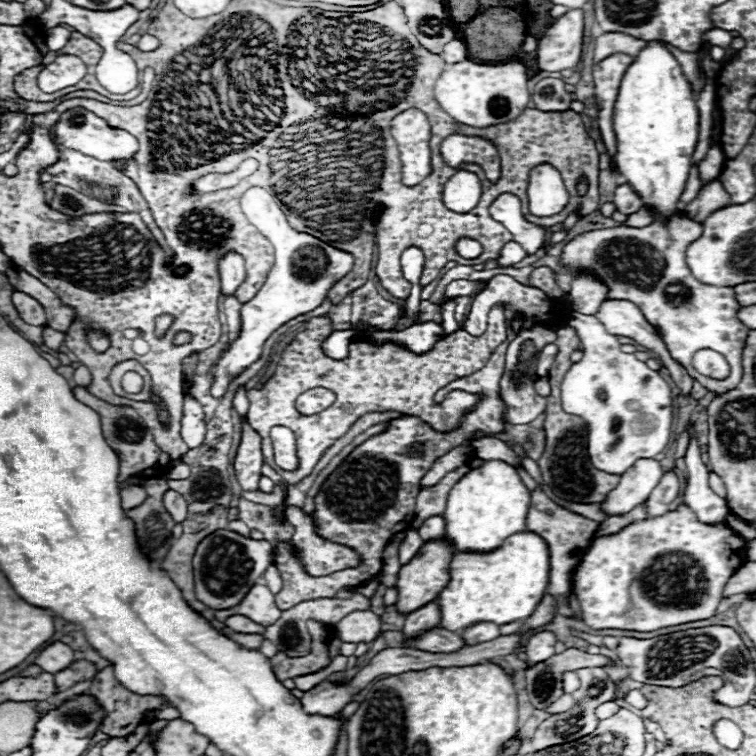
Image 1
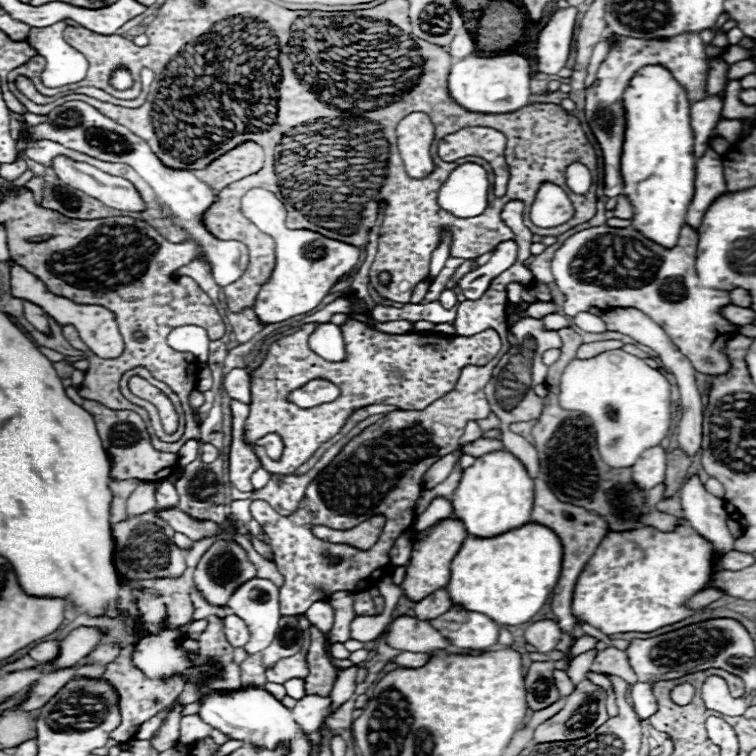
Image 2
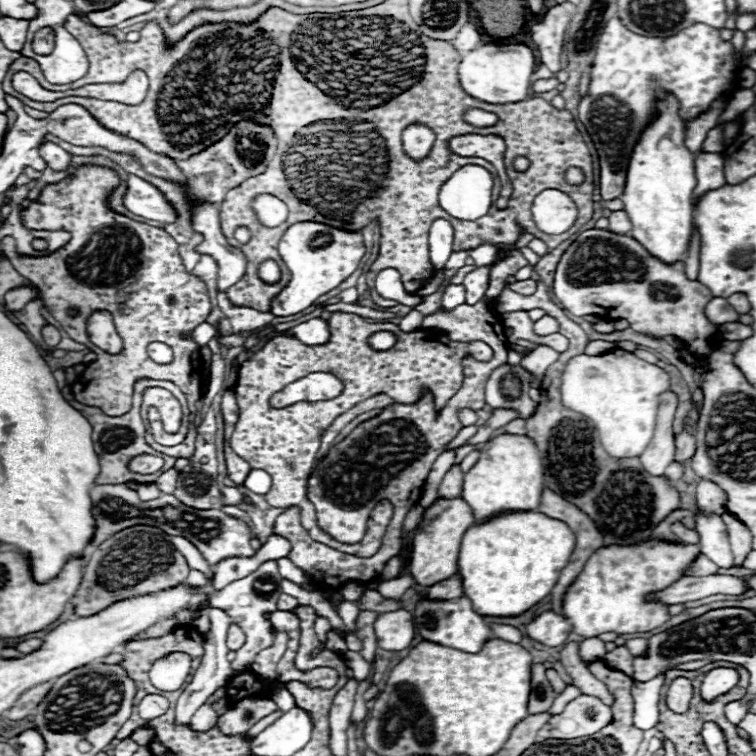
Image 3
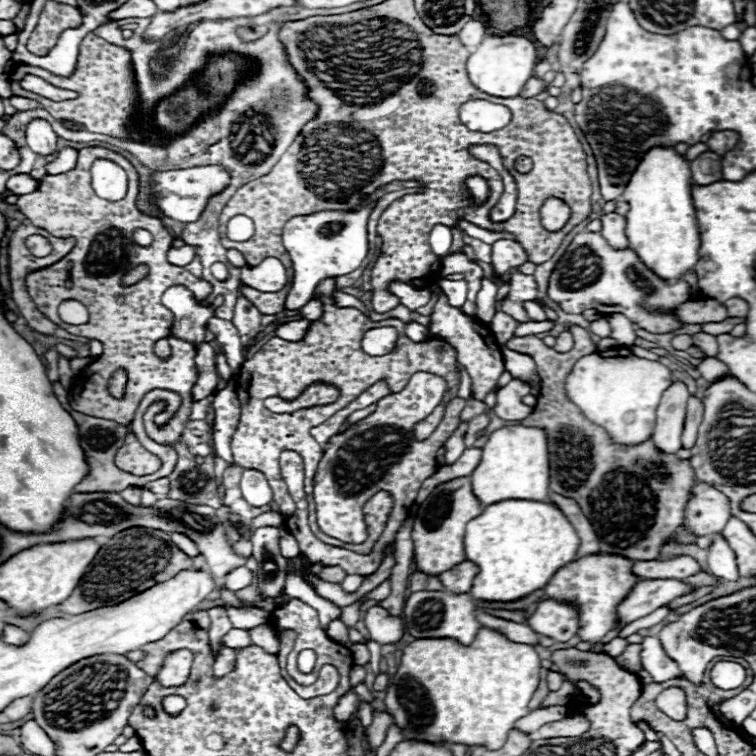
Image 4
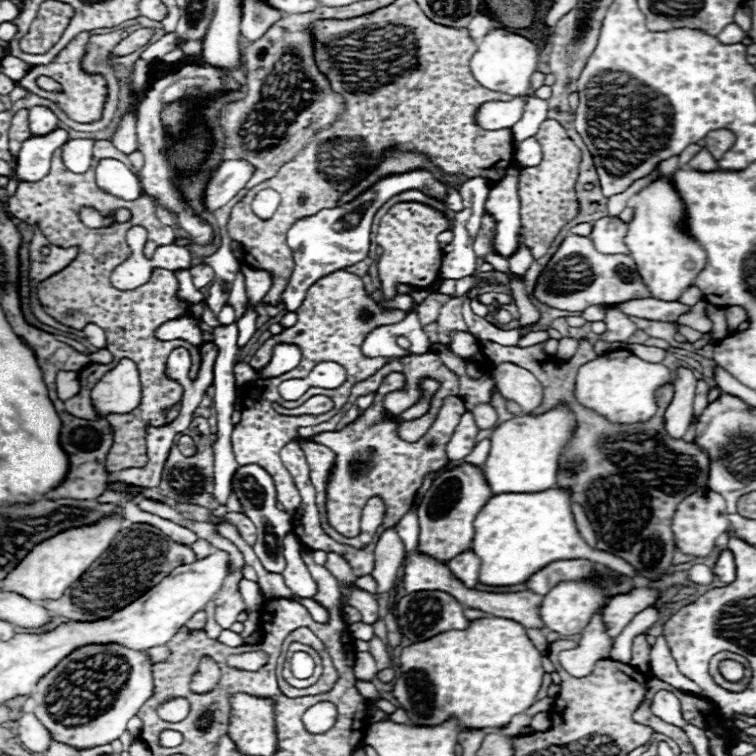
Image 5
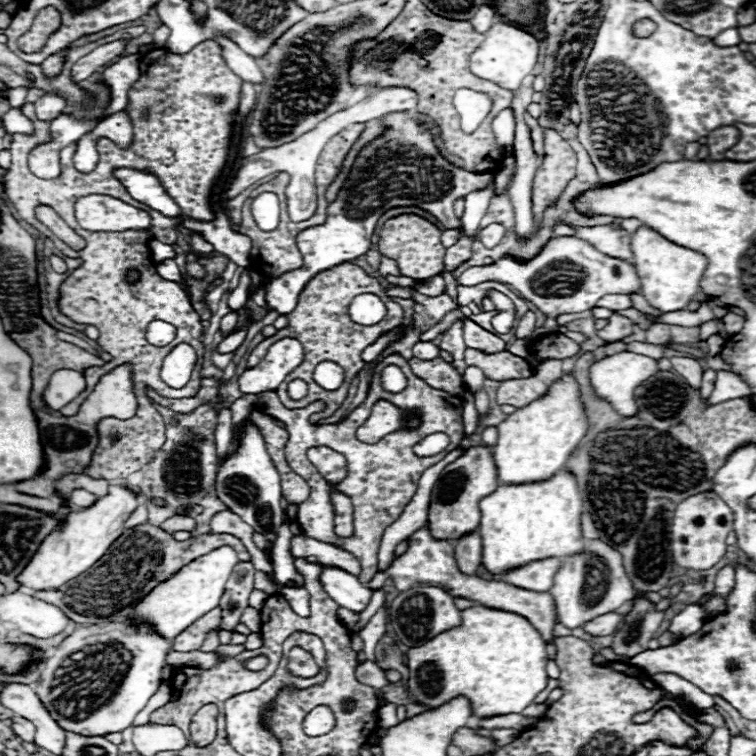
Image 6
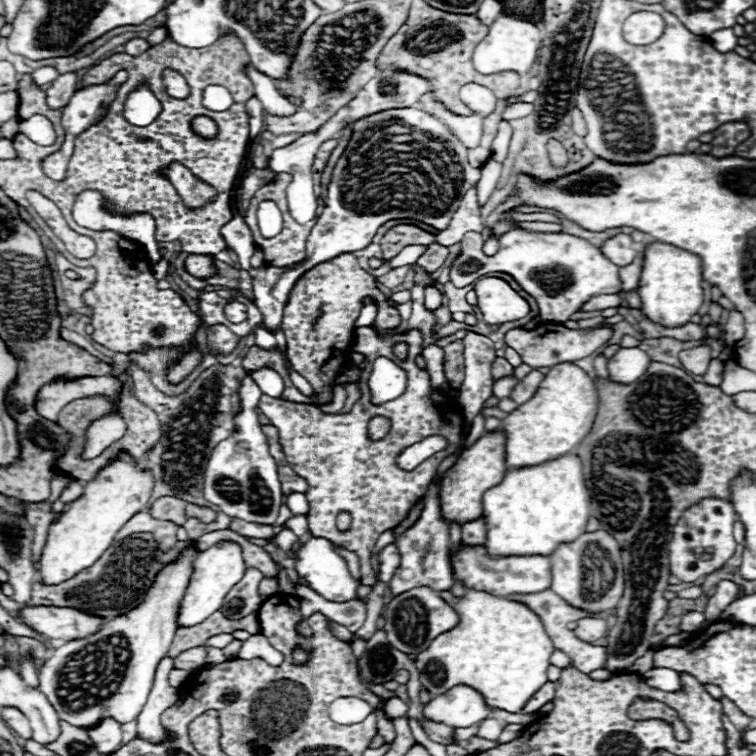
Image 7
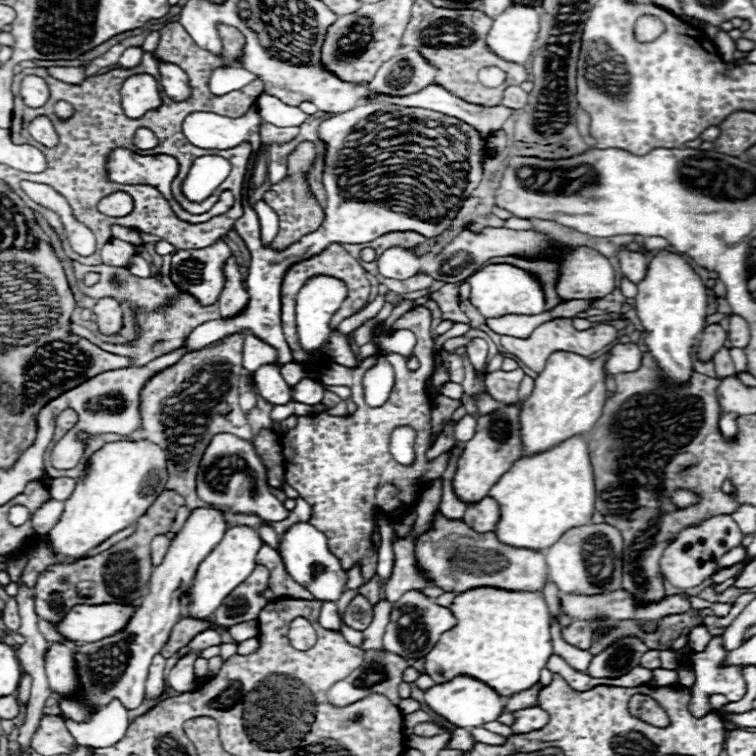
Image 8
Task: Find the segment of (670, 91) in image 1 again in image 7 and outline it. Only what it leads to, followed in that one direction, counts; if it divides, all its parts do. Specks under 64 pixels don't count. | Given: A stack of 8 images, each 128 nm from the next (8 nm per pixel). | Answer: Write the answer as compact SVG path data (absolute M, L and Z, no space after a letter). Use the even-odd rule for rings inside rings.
M650 242L644 252L644 266L638 280L638 294L642 300L642 314L662 326L686 326L698 314L704 302L702 290L702 262L696 254L662 242Z

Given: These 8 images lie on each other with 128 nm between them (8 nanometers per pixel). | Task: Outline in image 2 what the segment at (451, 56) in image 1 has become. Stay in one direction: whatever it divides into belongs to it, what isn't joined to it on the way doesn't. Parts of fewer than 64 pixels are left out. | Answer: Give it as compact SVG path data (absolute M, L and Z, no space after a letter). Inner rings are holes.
M468 30L458 32L458 36L454 36L454 40L448 46L448 52L450 52L450 56L454 60L460 60L460 58L472 54L474 50L476 50L476 42L474 42L474 38L472 38L472 34Z

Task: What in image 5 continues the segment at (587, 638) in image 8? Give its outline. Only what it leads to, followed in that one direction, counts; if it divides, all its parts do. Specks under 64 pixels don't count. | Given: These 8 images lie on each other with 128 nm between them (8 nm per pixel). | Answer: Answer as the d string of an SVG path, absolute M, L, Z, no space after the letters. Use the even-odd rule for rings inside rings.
M650 586L646 588L634 588L630 594L616 596L610 600L610 604L604 608L602 622L606 626L606 634L610 638L616 638L624 626L644 608L652 606L658 598L658 592L652 590Z

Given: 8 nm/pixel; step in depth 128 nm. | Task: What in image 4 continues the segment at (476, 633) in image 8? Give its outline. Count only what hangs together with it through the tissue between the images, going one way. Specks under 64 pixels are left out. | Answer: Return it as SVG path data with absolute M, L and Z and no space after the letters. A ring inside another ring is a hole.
M486 626L478 630L478 636L470 646L458 644L456 640L414 640L402 652L402 662L398 672L390 678L384 702L386 710L404 730L408 740L444 740L450 744L486 746L488 750L498 750L504 746L514 722L528 714L528 702L538 688L540 668L540 656L534 646L512 642L502 632Z

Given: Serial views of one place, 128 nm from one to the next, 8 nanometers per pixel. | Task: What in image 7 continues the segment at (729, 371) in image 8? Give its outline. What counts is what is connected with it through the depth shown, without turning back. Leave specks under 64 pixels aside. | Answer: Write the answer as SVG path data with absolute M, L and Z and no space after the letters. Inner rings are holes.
M714 358L710 364L708 364L708 370L704 374L704 382L706 384L712 384L712 386L720 386L722 382L722 376L724 376L724 362Z

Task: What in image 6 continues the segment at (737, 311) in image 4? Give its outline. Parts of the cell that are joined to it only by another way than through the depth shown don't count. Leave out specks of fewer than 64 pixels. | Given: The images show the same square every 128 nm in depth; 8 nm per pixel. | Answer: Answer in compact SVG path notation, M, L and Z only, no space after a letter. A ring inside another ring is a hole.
M728 312L728 314L722 318L722 322L724 322L724 328L726 328L726 334L728 334L728 336L738 334L738 332L742 330L742 326L744 326L744 318L738 316L738 314L734 314L734 312Z

